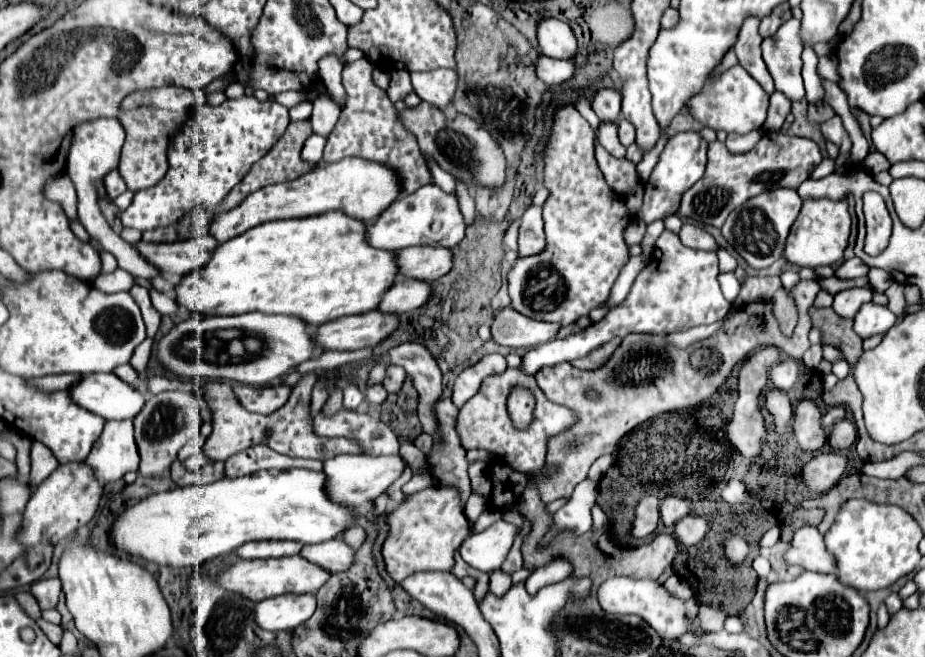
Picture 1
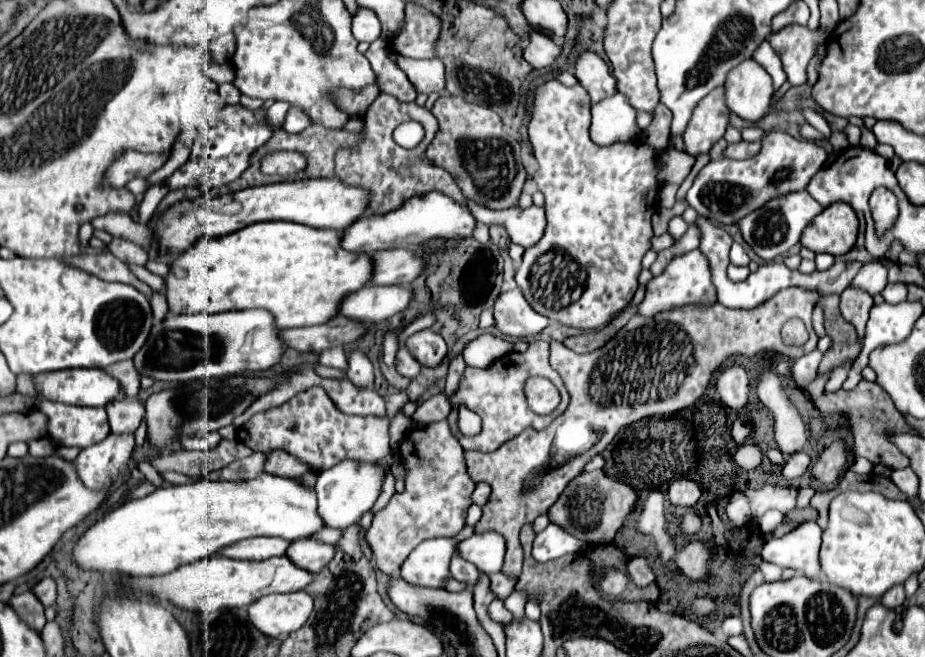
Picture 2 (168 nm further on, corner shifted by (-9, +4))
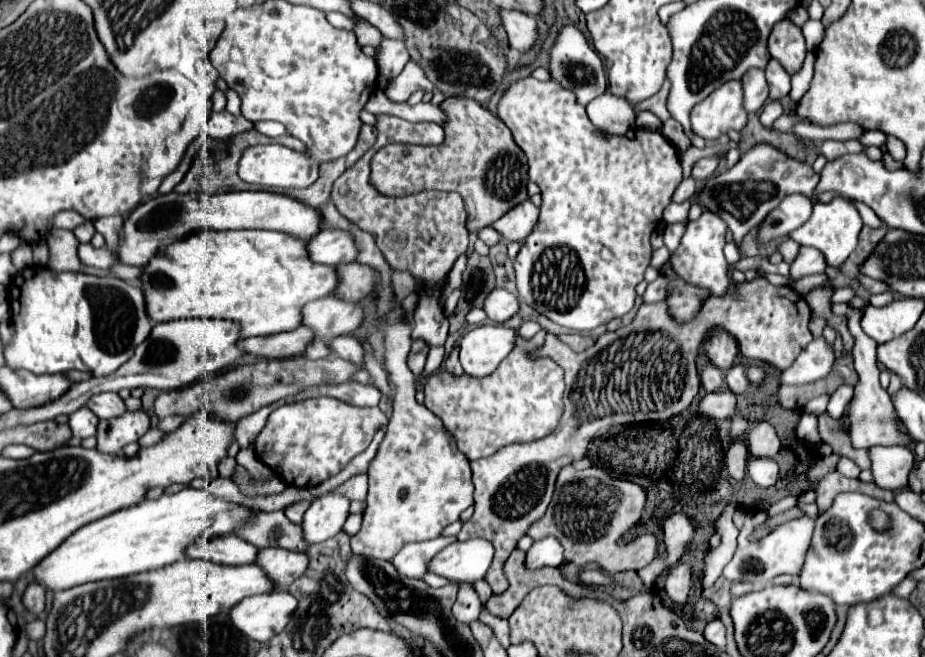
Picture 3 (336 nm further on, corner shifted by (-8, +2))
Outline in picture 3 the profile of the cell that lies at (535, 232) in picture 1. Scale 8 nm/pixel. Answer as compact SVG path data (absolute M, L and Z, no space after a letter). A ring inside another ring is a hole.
M524 201L516 207L512 207L508 213L504 213L498 221L494 221L494 229L506 239L506 241L516 241L522 243L528 235L530 229L536 227L538 223L540 209L532 205L532 201Z

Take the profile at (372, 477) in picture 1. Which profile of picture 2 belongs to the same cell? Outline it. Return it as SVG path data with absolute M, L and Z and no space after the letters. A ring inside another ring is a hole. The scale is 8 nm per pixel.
M341 461L339 465L323 471L317 475L315 493L317 493L317 513L323 519L325 527L345 529L361 519L363 513L367 513L379 491L385 471L373 463L357 463L357 461Z

